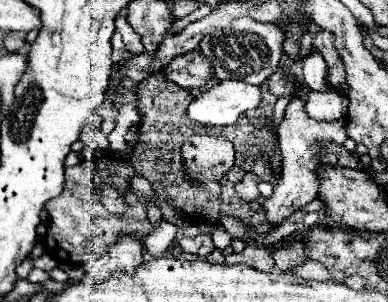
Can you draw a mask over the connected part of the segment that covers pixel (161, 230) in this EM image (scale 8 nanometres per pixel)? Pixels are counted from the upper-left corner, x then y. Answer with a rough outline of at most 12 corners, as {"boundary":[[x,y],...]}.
{"boundary":[[162,221],[144,237],[146,251],[160,257],[176,237],[176,225]]}

